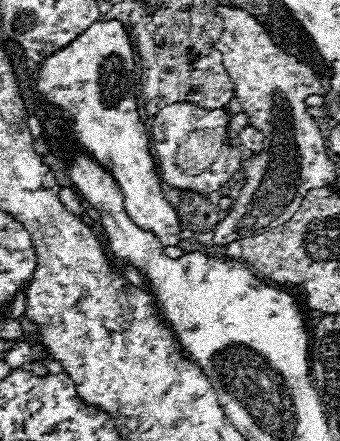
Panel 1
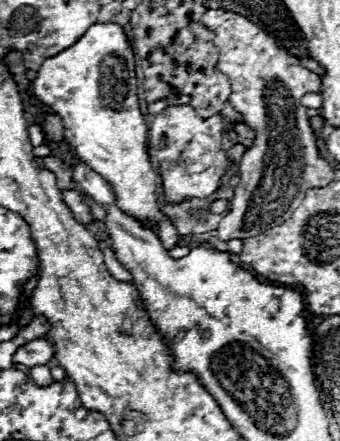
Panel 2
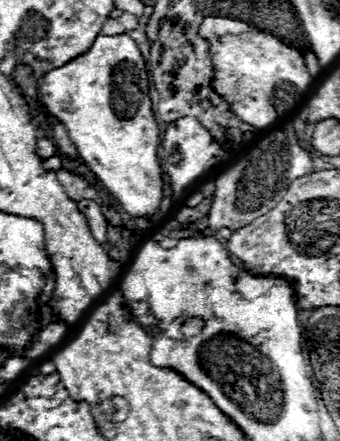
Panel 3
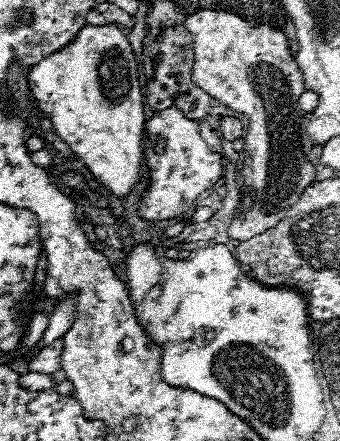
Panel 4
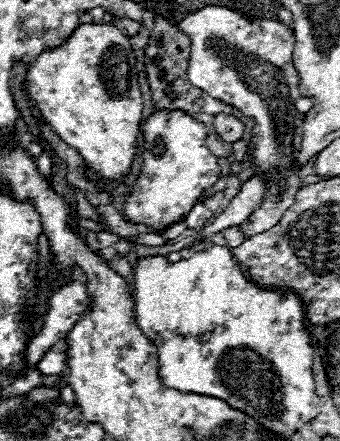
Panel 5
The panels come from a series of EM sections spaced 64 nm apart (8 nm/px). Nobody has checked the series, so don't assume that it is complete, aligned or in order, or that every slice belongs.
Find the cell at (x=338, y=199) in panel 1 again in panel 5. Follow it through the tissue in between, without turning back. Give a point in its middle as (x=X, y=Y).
(x=315, y=248)

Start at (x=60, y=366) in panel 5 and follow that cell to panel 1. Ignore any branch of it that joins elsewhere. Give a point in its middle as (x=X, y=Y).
(x=22, y=352)

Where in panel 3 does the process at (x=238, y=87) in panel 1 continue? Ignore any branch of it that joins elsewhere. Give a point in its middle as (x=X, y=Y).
(x=266, y=82)

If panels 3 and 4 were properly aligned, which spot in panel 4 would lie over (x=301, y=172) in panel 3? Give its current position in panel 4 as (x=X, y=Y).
(x=313, y=182)

